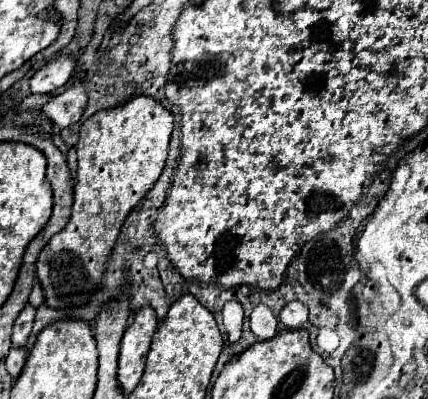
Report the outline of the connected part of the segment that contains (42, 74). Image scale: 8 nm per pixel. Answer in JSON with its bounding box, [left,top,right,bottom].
[30,57,74,93]

